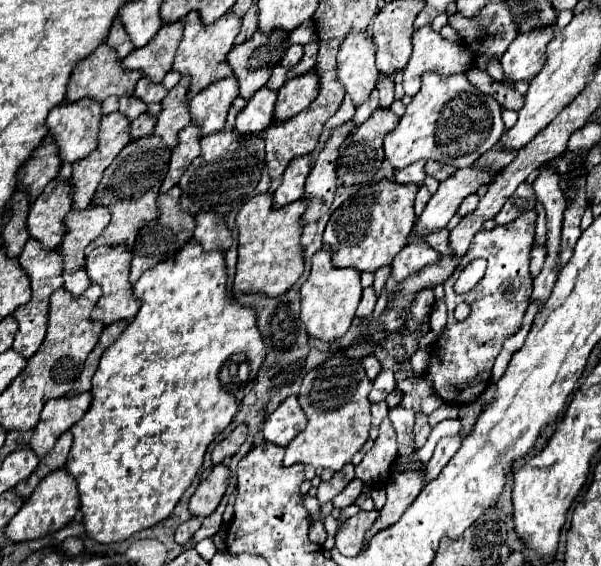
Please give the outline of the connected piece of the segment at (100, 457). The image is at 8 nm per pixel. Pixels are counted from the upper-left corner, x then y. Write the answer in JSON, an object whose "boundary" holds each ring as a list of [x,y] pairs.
{"boundary":[[[196,241],[186,243],[174,259],[158,263],[156,267],[142,274],[134,284],[134,297],[142,301],[140,311],[136,313],[134,321],[128,323],[124,333],[102,353],[100,365],[98,365],[98,369],[96,369],[96,373],[92,377],[92,391],[90,391],[92,403],[90,403],[86,415],[70,429],[74,441],[72,441],[72,449],[70,449],[66,467],[64,467],[66,473],[72,475],[76,479],[76,483],[78,483],[80,511],[84,515],[82,517],[84,531],[86,531],[86,535],[90,539],[94,539],[98,543],[118,543],[118,541],[124,541],[130,535],[134,535],[136,531],[142,531],[142,529],[148,529],[148,527],[160,523],[162,519],[166,519],[174,511],[174,507],[180,501],[182,493],[190,487],[192,479],[196,477],[198,469],[202,467],[202,461],[204,461],[208,445],[230,425],[232,417],[236,415],[236,411],[240,407],[242,395],[244,395],[240,391],[232,391],[230,393],[226,389],[226,385],[220,383],[220,371],[230,361],[234,361],[236,355],[238,357],[244,355],[246,363],[250,363],[252,355],[258,355],[258,361],[264,359],[264,355],[266,355],[266,347],[264,347],[264,343],[260,339],[260,333],[258,333],[258,327],[256,327],[254,311],[250,307],[238,305],[230,297],[230,293],[226,291],[226,263],[224,263],[224,255],[220,255],[220,251],[204,253],[204,251],[200,251],[200,245]]]}

